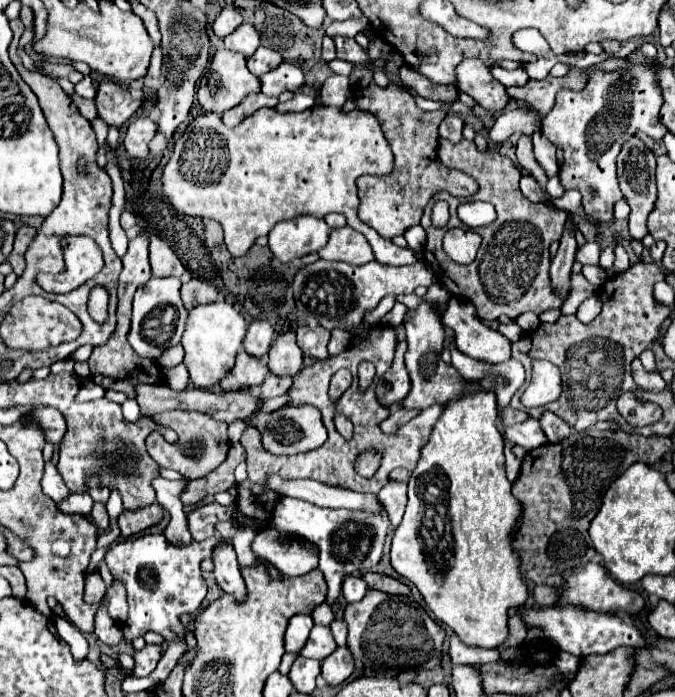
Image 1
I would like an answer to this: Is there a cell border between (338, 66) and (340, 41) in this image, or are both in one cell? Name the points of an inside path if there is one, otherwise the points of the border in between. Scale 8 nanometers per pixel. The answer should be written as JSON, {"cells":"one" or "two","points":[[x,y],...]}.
{"cells":"two","points":[[336,57],[352,62],[354,65],[356,65],[356,67]]}

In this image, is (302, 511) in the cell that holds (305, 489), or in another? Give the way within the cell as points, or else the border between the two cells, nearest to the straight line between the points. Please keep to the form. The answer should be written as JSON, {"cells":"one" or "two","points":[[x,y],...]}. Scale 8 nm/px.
{"cells":"two","points":[[283,496],[306,500],[314,505],[328,509],[363,509],[370,513],[379,513],[380,503]]}

